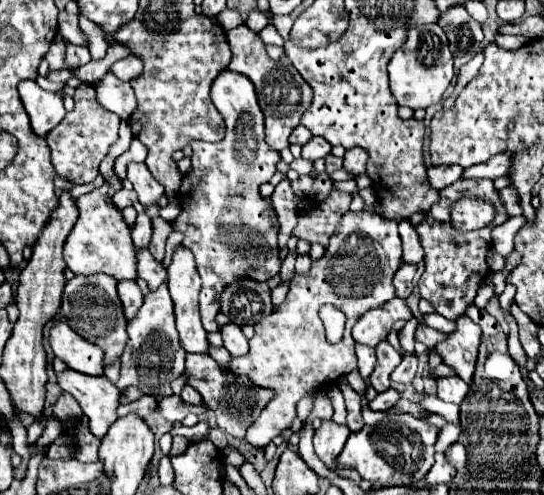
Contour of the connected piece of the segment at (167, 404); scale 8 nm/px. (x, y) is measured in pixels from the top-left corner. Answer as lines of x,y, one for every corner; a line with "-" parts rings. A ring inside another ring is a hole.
169,396
165,400
161,400
159,404
159,412
161,416
165,416
169,422
181,422
187,414
203,414
207,410
207,406
201,402
199,406
191,406
191,404
185,404
181,400
181,396

